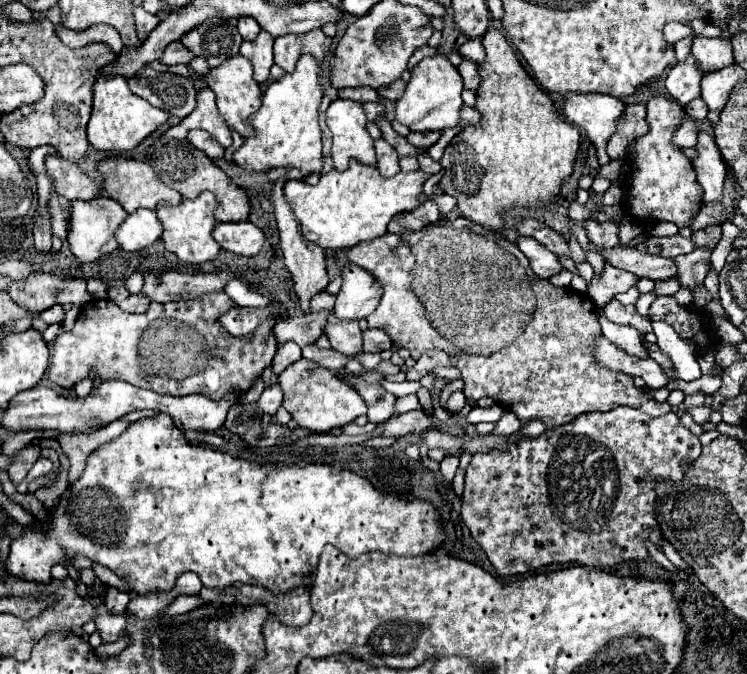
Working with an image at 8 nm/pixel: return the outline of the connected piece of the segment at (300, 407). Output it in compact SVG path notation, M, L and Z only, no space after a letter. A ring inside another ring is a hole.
M298 360L290 364L278 378L278 384L284 392L282 406L290 412L292 420L310 432L330 432L342 428L348 422L354 422L358 416L366 414L366 404L360 394L344 384L332 370L326 370L310 360Z

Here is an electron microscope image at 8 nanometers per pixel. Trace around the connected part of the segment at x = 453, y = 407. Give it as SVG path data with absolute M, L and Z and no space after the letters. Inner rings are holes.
M454 392L450 398L448 398L448 402L446 402L446 408L450 410L450 412L458 412L458 410L462 410L466 406L466 396L462 394L462 392Z

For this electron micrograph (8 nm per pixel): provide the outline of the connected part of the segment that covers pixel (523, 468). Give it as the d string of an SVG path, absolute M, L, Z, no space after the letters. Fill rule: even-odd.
M618 406L610 412L604 414L584 414L578 416L574 422L552 428L548 432L544 432L544 436L538 438L518 438L510 444L508 452L486 452L480 456L472 456L472 462L468 464L466 470L466 486L464 486L464 496L462 496L462 520L464 524L470 528L472 538L480 544L480 548L486 552L488 560L492 562L494 570L502 576L522 576L528 574L532 570L538 570L542 566L548 564L582 564L582 566L590 566L590 568L616 568L622 562L630 562L630 560L648 560L648 548L646 548L646 540L652 540L660 550L662 550L662 530L660 524L656 520L656 484L674 484L680 482L684 478L684 464L692 464L698 456L700 456L700 440L698 436L694 436L674 412L668 412L660 418L652 418L636 408L628 408L628 406Z

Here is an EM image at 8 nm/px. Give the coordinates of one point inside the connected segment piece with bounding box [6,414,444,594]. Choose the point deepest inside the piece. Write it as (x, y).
(229, 521)

